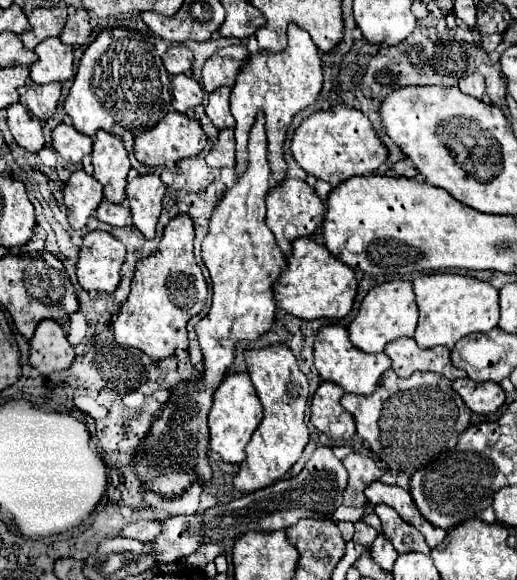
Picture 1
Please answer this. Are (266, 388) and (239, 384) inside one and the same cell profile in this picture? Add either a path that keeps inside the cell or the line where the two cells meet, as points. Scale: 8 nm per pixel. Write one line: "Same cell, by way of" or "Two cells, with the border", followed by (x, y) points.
Two cells, with the border (239, 465), (246, 458), (245, 448), (247, 444), (251, 441), (257, 426), (263, 421), (263, 404), (261, 404), (257, 391), (246, 371)

